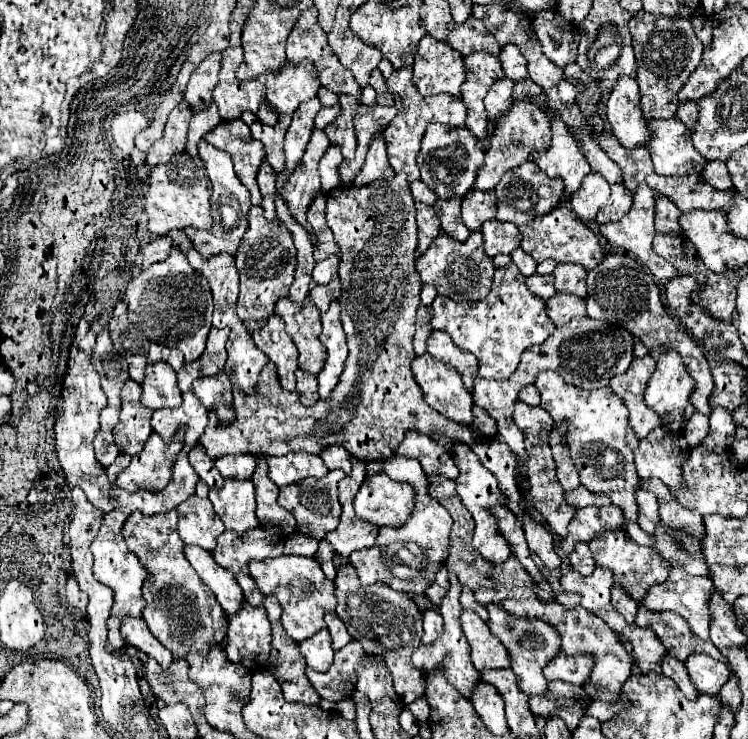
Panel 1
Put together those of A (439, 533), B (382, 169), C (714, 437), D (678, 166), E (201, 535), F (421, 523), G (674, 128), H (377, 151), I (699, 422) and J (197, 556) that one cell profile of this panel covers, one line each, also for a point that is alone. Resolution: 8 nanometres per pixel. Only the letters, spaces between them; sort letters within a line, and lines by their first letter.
A F
B H
C
D G
E
I
J

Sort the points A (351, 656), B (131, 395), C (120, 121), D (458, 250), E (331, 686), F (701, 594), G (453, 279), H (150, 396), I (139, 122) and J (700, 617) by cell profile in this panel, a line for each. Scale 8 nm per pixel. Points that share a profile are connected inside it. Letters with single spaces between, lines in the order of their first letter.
A E
B
C I
D G
F J
H

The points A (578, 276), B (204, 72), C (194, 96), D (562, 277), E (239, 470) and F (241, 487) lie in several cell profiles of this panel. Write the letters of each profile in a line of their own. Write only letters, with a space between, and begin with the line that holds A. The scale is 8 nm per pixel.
A D
B C
E
F

